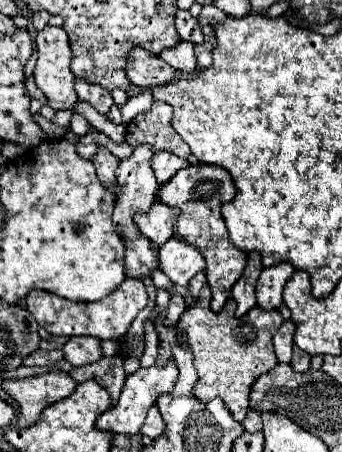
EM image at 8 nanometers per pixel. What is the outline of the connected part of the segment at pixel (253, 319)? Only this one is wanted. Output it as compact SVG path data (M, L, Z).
M203 286L199 300L183 312L177 324L181 340L189 344L193 352L193 364L199 372L199 380L193 388L193 394L201 402L211 402L215 396L219 396L231 410L233 418L243 422L249 410L251 384L277 364L271 338L281 326L283 316L279 310L263 310L255 306L245 316L235 318L233 300L229 300L219 314L213 312L209 304L211 304L211 292L209 286Z

